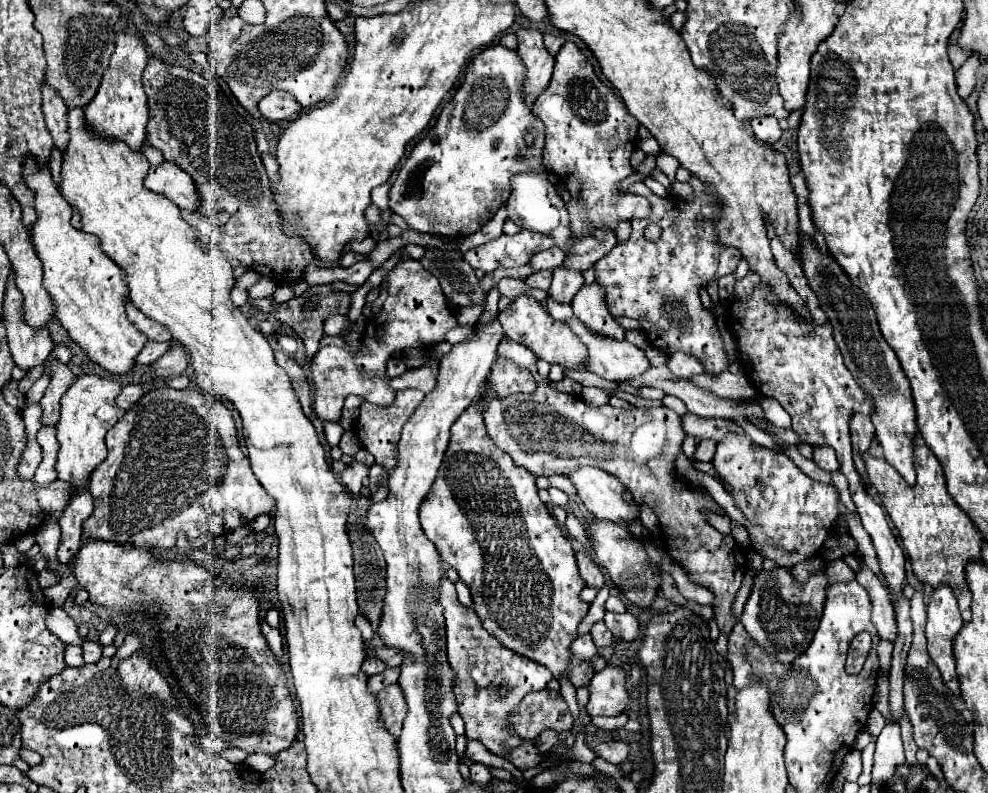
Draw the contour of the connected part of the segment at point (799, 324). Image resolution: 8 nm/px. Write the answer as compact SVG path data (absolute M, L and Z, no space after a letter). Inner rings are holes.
M767 221L767 233L771 239L775 263L789 277L789 283L799 293L799 297L805 301L805 307L811 313L811 321L803 319L789 303L769 303L767 297L773 295L771 285L761 283L759 275L755 271L749 271L741 281L735 283L735 295L731 301L731 315L733 315L731 329L737 337L739 349L741 349L743 367L747 371L751 385L763 397L777 399L781 403L781 407L791 415L793 431L805 443L829 445L837 451L837 459L841 463L843 475L849 481L849 491L855 501L857 513L863 521L865 531L873 539L881 571L887 577L889 587L893 591L901 593L901 589L905 585L905 553L899 547L899 543L887 523L883 507L875 501L875 495L871 493L867 483L855 471L853 455L851 455L849 419L857 411L863 415L871 415L873 413L871 397L857 385L857 381L845 367L841 351L837 349L837 345L833 341L829 319L819 309L817 297L807 285L807 279L803 275L797 255L779 241L771 221Z

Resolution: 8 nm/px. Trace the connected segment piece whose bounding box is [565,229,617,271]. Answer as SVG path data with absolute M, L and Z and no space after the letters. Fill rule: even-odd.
M593 231L591 235L581 237L581 241L575 245L573 255L565 259L565 265L571 269L587 271L591 269L601 257L605 257L613 247L617 245L613 231Z

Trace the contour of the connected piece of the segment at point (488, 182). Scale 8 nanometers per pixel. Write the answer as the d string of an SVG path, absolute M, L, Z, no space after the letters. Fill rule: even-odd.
M497 45L497 47L487 47L487 49L483 49L473 61L471 61L471 65L469 65L469 69L467 69L467 73L465 73L465 81L461 83L461 87L457 89L457 93L455 93L455 97L453 97L453 101L451 103L447 103L443 109L445 111L441 111L439 113L439 121L435 123L435 127L427 133L427 137L425 139L421 139L417 145L415 145L415 149L411 151L411 155L409 155L409 159L405 161L405 165L399 169L399 173L397 173L397 179L395 179L395 183L393 183L393 187L391 187L391 193L389 193L389 199L391 199L391 203L389 203L389 207L391 207L391 211L395 211L397 215L401 215L407 223L409 223L409 227L413 227L415 231L421 231L421 233L429 233L429 235L437 235L437 237L449 237L449 239L457 239L457 237L467 237L467 235L471 235L471 233L475 233L475 231L479 231L495 213L497 213L497 209L499 207L503 207L505 205L505 201L509 199L509 193L511 193L511 177L513 175L517 175L517 173L521 173L521 171L543 171L543 143L545 143L545 127L543 127L543 121L539 119L539 117L535 117L533 115L533 111L531 111L531 107L529 105L525 105L525 93L523 93L523 81L525 81L525 63L521 61L521 57L519 57L519 53L515 53L515 51L509 51L509 49L505 49L505 47L501 47L501 45ZM529 127L533 127L535 129L535 133L537 133L537 141L529 147L529 145L525 145L525 141L523 141L523 135L525 135L525 131L529 129ZM515 155L525 155L527 157L527 161L525 163L517 163L515 161Z

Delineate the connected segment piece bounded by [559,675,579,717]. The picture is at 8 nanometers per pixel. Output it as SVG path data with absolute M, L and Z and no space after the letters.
M563 675L563 677L559 677L559 685L561 685L559 693L561 693L563 697L565 697L565 701L567 701L567 705L569 705L569 711L573 713L573 717L577 717L577 715L579 715L579 707L577 707L577 697L575 697L575 687L573 687L571 679L569 679L567 675Z

